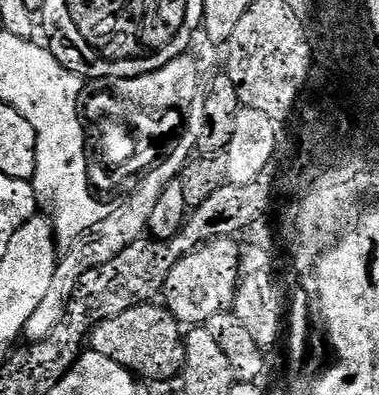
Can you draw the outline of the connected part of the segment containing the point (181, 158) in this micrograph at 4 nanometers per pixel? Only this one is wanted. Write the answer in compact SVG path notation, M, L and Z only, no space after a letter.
M195 104L191 108L186 132L182 134L176 152L168 155L168 159L164 159L160 171L141 178L135 184L138 186L131 191L130 198L123 205L115 204L110 210L108 219L96 223L96 227L88 227L82 232L80 239L76 239L76 243L59 256L56 275L52 275L52 287L46 298L40 302L40 307L36 307L36 315L32 315L32 319L28 319L26 324L24 337L27 342L43 341L60 323L60 319L64 319L66 304L70 301L76 283L80 283L84 271L92 271L92 267L100 267L100 263L108 263L108 259L116 259L116 255L120 255L124 247L132 247L132 243L143 240L148 230L148 219L152 219L152 211L156 208L160 195L164 195L164 187L168 187L168 183L179 180L186 162L195 156L198 141L202 137L202 124L205 118L204 104Z

